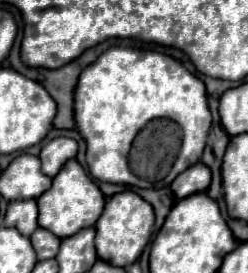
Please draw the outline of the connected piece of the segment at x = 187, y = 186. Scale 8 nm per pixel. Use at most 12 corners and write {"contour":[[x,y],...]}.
{"contour":[[203,163],[185,169],[173,183],[173,193],[183,199],[207,191],[211,171]]}

